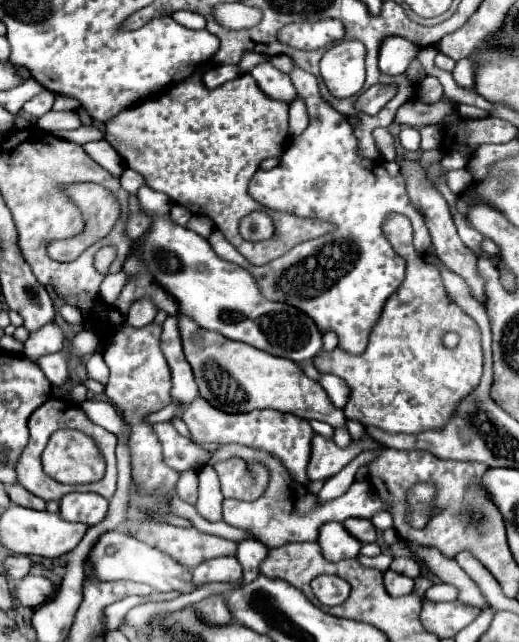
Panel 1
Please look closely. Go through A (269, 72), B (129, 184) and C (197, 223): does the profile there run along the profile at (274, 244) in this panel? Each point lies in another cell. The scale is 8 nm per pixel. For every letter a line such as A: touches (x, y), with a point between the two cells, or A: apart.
A: touches (264, 92)
B: touches (138, 173)
C: touches (208, 217)

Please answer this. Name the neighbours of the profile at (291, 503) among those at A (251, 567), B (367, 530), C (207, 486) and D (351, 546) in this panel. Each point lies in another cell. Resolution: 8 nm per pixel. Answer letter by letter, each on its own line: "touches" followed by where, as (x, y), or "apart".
A: touches (261, 542)
B: touches (356, 517)
C: touches (221, 510)
D: touches (325, 523)

